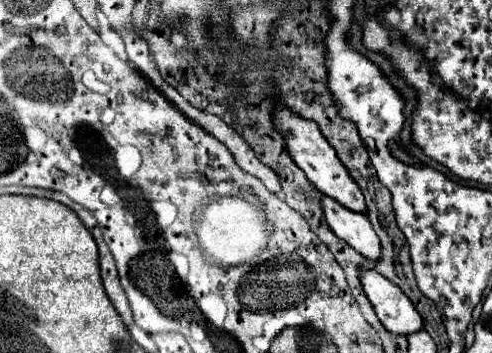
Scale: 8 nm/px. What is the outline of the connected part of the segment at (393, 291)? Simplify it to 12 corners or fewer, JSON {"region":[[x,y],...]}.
{"region":[[374,269],[360,283],[396,335],[424,327],[412,301]]}

